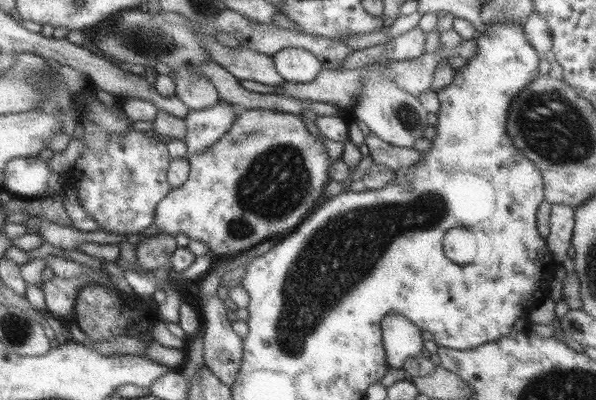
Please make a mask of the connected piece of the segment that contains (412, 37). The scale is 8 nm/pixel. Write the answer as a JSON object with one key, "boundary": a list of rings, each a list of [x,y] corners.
{"boundary":[[[417,26],[386,43],[383,57],[386,60],[403,61],[419,57],[425,50],[426,38]]]}

